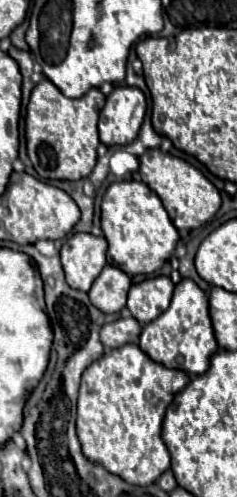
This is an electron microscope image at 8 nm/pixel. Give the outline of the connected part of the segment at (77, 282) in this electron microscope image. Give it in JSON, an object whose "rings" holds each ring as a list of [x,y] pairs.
{"rings":[[[75,233],[61,247],[61,265],[65,279],[73,289],[87,291],[99,277],[105,261],[107,241],[91,233]]]}

